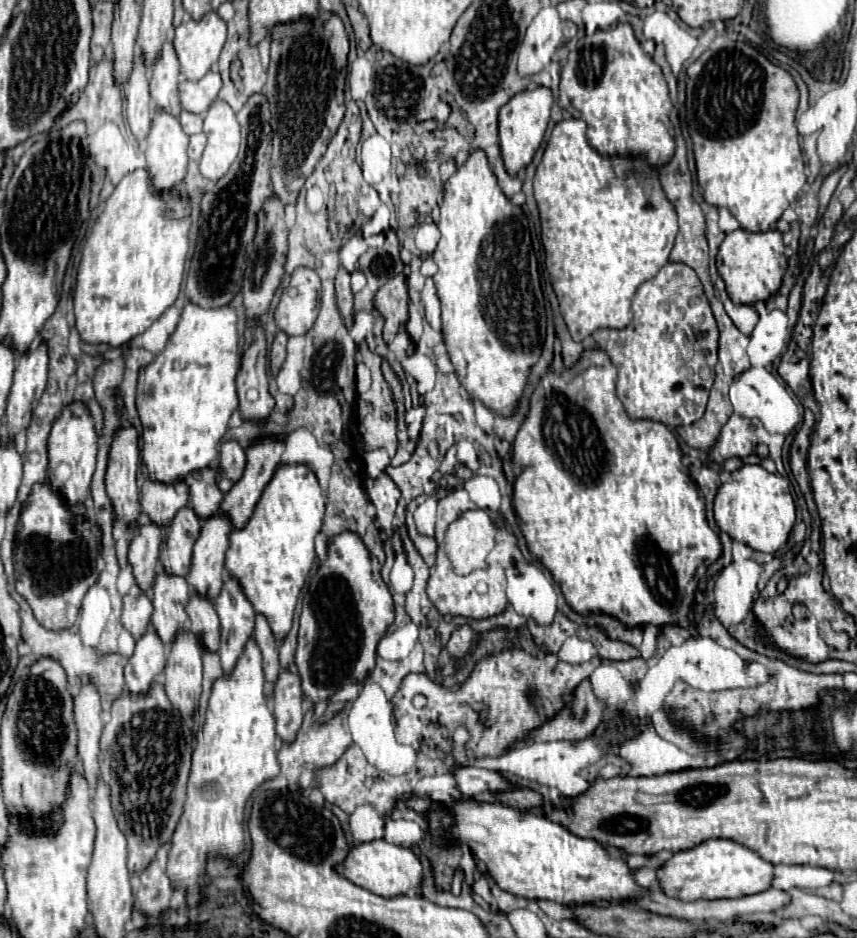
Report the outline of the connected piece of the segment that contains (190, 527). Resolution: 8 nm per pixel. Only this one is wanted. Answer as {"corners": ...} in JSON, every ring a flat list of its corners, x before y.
{"corners":[[181,508,169,526,169,536,160,551,160,561,167,574,187,576,191,568,193,544,199,538,201,520,191,508]]}

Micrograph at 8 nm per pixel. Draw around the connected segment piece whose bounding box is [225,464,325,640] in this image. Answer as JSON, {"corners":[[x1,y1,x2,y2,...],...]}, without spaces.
{"corners":[[281,466,273,480,263,490,261,500,255,506,253,516,249,518,247,526,243,530,231,530,231,546,227,550,225,558,225,570,231,578,235,578,245,594,245,598,251,602,253,610,257,614,263,614,267,622,271,622,271,630,275,630,275,638,283,640,293,622,293,612,297,606,297,598,301,594,301,588,305,586,305,580,309,576,309,570,315,562,315,536,321,530,321,522,325,516,325,496,319,488,319,482,315,474,305,466]]}

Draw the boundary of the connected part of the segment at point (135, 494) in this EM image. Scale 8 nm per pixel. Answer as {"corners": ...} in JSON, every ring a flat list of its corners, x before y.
{"corners":[[135,428,119,430,111,444,105,484,107,484,107,494,113,502,115,518,125,528,137,526,137,518,141,514,139,488,135,482,137,464,139,464,137,430]]}

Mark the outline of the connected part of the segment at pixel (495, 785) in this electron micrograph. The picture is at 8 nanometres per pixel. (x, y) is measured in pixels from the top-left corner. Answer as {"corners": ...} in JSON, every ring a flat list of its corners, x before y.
{"corners":[[463,766,455,770,457,788,465,796,477,796,483,792,507,792,517,788,517,784,503,778,499,772,477,768,477,766]]}

